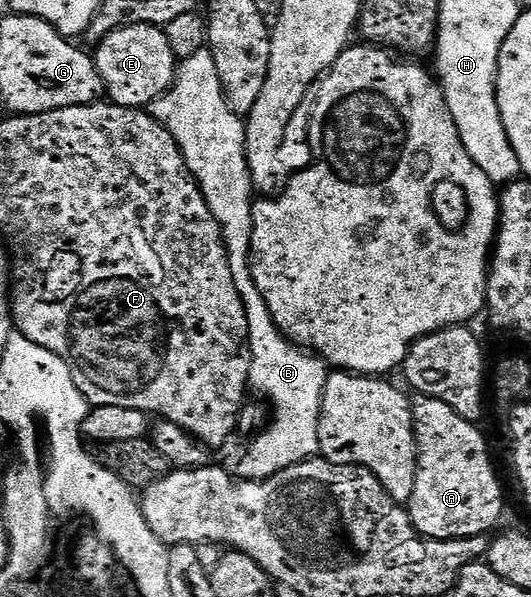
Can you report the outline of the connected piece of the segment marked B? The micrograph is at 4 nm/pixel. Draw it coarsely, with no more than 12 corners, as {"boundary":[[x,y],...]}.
{"boundary":[[215,57],[184,60],[147,108],[221,227],[249,325],[249,386],[273,402],[240,478],[320,452],[330,372],[253,280],[245,119]]}

